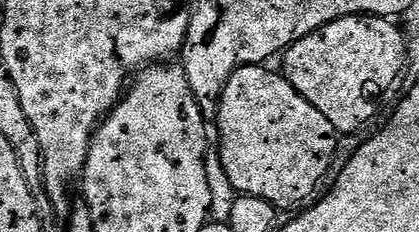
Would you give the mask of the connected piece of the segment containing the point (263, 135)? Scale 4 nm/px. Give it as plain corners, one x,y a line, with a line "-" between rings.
267,65
239,66
226,80
226,88
220,97
216,109
214,125
220,133
218,149
222,168
229,177
230,184
237,195
249,194
258,200
266,200
271,206
296,206
299,202
307,203
316,185
333,169
333,158
338,153
337,135
332,129
330,120
314,108
299,94
286,79
283,73
267,70

